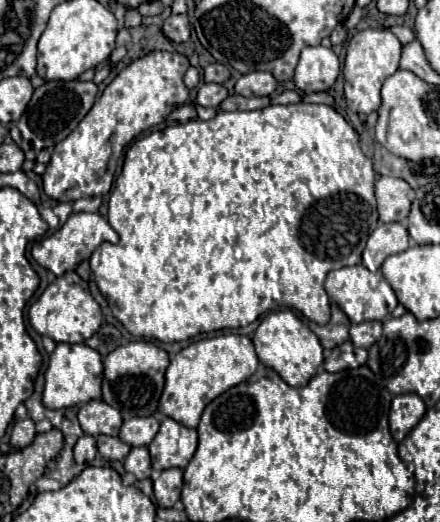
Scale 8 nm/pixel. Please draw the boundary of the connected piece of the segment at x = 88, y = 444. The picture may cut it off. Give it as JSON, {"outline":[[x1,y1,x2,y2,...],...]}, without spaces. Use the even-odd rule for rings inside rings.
{"outline":[[82,435,74,447,76,463,90,465,94,461,94,457,96,457,96,439,92,435]]}

